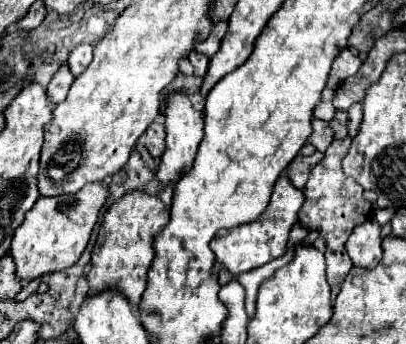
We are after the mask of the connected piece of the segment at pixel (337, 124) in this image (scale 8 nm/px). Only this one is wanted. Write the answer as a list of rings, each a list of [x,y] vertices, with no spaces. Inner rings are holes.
[[[337,110],[337,112],[335,112],[333,120],[329,122],[335,138],[345,138],[345,136],[347,136],[347,120],[349,120],[349,118],[347,118],[347,112],[345,112],[345,110]]]

